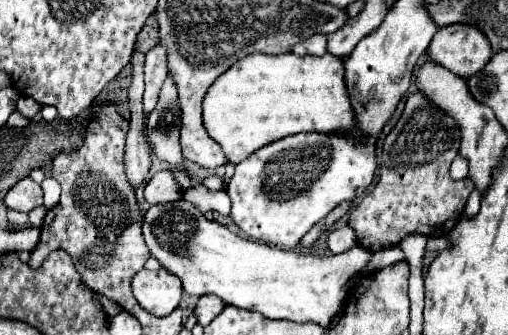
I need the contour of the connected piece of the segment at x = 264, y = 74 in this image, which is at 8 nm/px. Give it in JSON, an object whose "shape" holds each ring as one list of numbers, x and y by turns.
{"shape":[[253,53,251,57,245,57,243,61,235,63,207,91,207,97,203,101,205,129,223,147,223,151,231,163,241,163,257,149,261,149,269,143,275,143,283,137,297,135,297,133,309,133,309,131,337,133,343,137,351,137,353,141,363,141,365,139,363,131,357,125,355,111,353,111,351,99,347,95,343,69,345,69,343,61,331,53,325,53,321,57,317,57,317,55,299,57,295,53,285,53,285,55]]}

